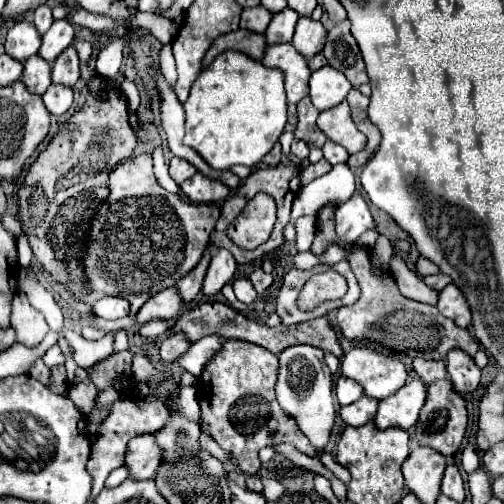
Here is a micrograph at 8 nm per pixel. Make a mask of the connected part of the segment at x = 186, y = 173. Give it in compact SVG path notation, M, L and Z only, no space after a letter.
M172 158L168 168L170 168L170 170L168 170L168 172L170 172L170 178L172 178L176 184L182 184L184 180L188 180L190 176L196 174L196 168L194 168L192 164L188 164L186 160L182 160L182 158Z

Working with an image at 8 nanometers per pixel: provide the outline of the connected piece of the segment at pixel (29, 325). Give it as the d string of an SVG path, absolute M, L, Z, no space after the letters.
M18 292L12 302L12 316L10 324L16 330L16 340L24 346L36 346L42 342L42 338L48 332L48 324L36 308L28 302L28 296L24 292Z

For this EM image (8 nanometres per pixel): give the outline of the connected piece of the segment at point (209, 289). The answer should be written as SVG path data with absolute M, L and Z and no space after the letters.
M218 248L212 256L208 274L204 278L204 286L202 286L202 294L206 296L216 296L224 284L228 284L232 280L236 272L236 260L228 250Z

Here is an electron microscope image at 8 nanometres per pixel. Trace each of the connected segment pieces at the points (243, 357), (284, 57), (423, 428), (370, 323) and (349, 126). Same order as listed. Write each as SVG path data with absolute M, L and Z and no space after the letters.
M226 340L224 346L204 366L196 396L202 408L204 432L212 434L214 440L232 454L234 462L244 474L256 474L260 470L258 450L288 442L300 452L314 456L316 448L298 432L296 422L278 406L274 386L278 376L278 356L240 340Z
M292 44L266 46L262 64L284 72L284 88L286 88L288 104L298 104L304 96L308 96L310 68L306 58L298 54Z
M436 380L436 382L428 384L426 404L418 416L414 432L410 432L410 440L420 446L428 446L428 448L440 452L442 456L454 456L460 450L462 438L466 432L466 422L468 422L468 418L466 418L464 398L452 390L450 380Z
M344 244L348 252L348 262L356 272L358 284L362 288L358 302L350 306L342 306L336 314L336 322L348 340L370 340L392 352L406 354L410 358L426 358L426 360L444 360L452 348L460 348L466 354L474 356L478 352L476 338L470 336L466 328L458 328L452 320L444 318L436 306L412 302L404 298L398 288L394 276L380 276L372 264L372 254L366 248L356 244Z
M346 102L334 106L332 110L324 110L318 116L320 130L334 140L336 144L344 146L348 154L356 154L366 146L366 136L356 128L350 116L350 106Z

